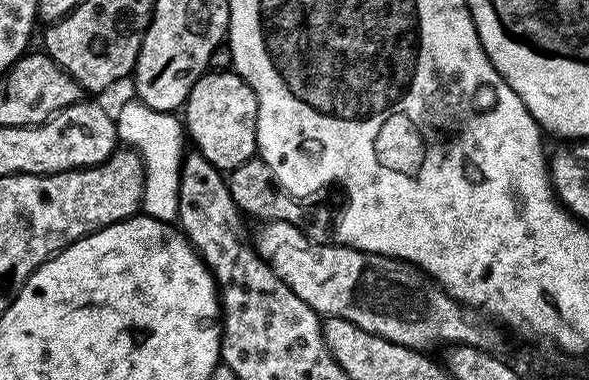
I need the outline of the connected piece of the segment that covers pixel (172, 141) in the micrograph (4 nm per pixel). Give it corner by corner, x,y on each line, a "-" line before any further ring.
130,97
118,111
115,111
118,140
128,150
136,151
145,167
145,184
141,198
141,211
164,223
177,223
179,213
179,185
181,164
187,154
187,132
182,120
174,112
151,109
143,101

